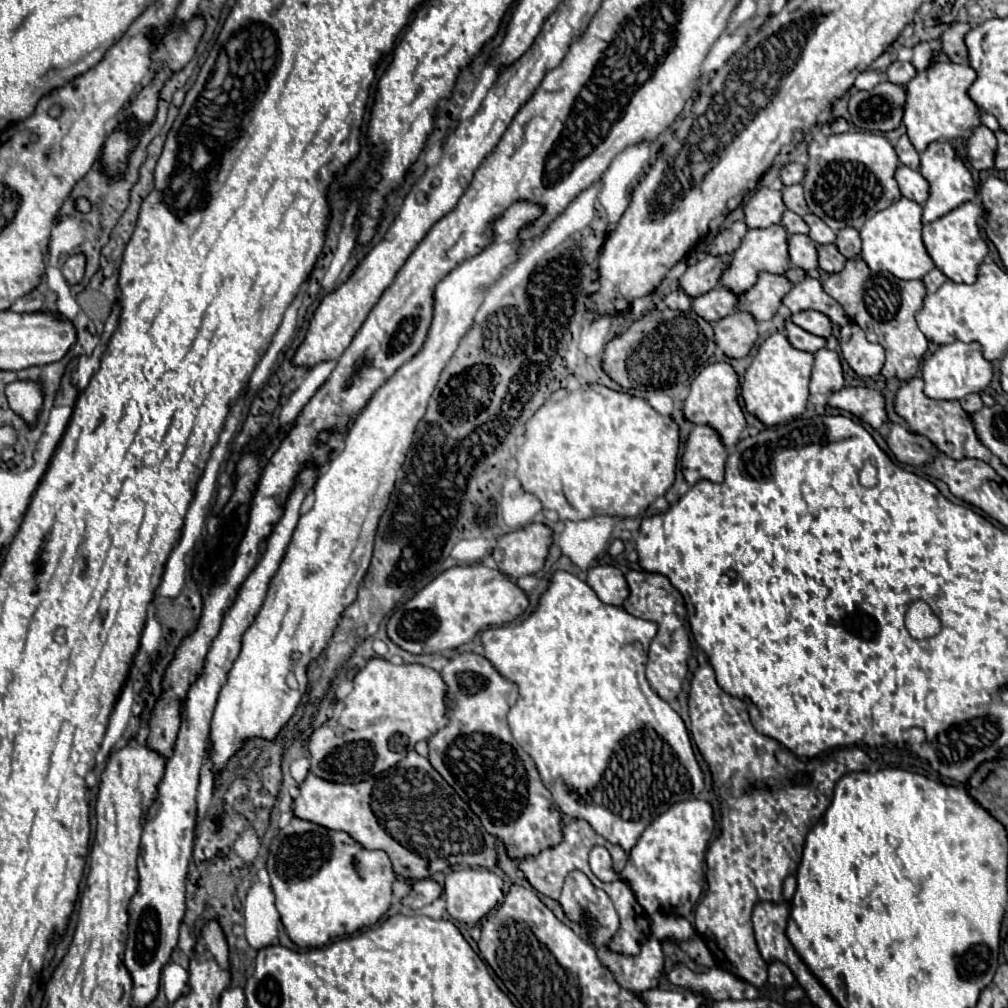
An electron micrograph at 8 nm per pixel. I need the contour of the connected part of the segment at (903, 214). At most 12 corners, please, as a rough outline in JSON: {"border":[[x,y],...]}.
{"border":[[909,198],[859,230],[873,272],[917,280],[935,268],[921,204]]}

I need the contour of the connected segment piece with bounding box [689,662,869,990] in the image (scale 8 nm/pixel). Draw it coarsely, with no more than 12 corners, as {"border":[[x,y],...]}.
{"border":[[709,662],[691,736],[721,800],[695,930],[767,986],[751,916],[783,902],[835,784],[869,756],[801,760]]}

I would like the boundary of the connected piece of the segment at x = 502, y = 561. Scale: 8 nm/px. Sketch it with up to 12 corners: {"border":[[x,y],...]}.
{"border":[[535,522],[501,536],[493,558],[517,580],[543,568],[553,530]]}

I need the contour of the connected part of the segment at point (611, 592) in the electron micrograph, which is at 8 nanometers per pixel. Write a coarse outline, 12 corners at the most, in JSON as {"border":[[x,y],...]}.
{"border":[[593,566],[587,584],[611,606],[629,596],[625,576],[615,566]]}

